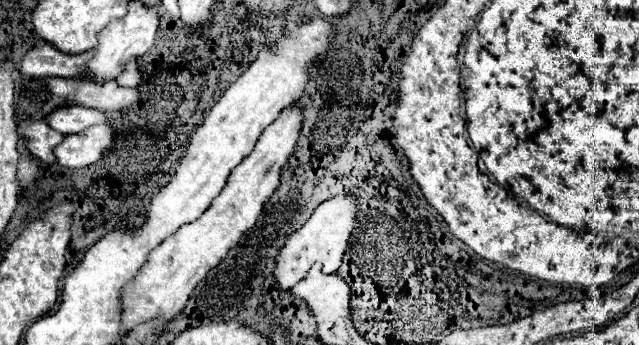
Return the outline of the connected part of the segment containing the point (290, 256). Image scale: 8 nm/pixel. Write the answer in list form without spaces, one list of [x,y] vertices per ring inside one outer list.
[[[336,196],[336,198],[322,202],[314,210],[310,220],[296,232],[292,232],[286,244],[280,248],[276,256],[276,266],[272,272],[272,278],[278,290],[284,292],[292,288],[296,282],[304,280],[304,276],[314,264],[318,264],[324,274],[334,274],[340,268],[342,256],[350,246],[350,234],[356,228],[356,218],[354,218],[356,214],[358,214],[358,200],[352,196]]]

